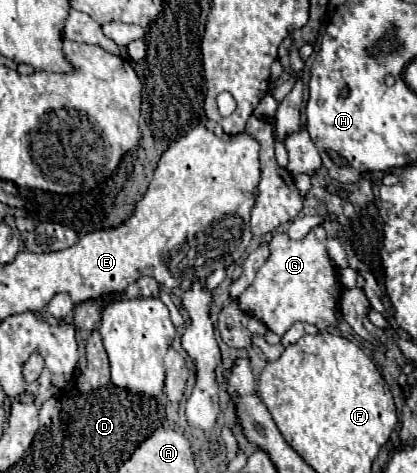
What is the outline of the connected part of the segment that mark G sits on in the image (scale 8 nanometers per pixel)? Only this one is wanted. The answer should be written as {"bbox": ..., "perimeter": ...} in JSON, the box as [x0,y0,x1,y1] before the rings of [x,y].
{"bbox":[239,226,341,336],"perimeter":[[[315,226],[303,240],[295,242],[283,232],[275,232],[269,240],[269,258],[259,268],[253,284],[239,296],[239,308],[261,320],[277,336],[283,336],[295,322],[309,322],[321,330],[335,326],[335,308],[341,298],[339,272],[327,256],[325,230]]]}

